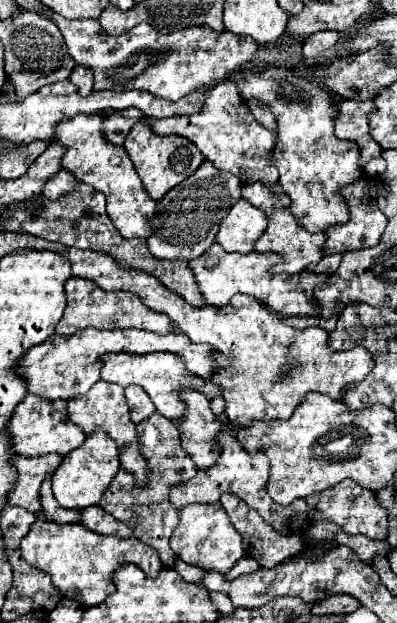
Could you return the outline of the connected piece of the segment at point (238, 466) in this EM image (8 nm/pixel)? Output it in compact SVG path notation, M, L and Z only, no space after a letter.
M221 432L221 434L215 436L215 440L221 446L221 454L219 454L217 462L207 470L199 470L195 474L195 478L191 478L189 482L181 482L181 484L173 486L171 492L169 492L169 502L173 502L173 506L177 506L177 508L183 508L183 506L195 504L195 502L213 504L213 502L219 502L221 494L229 492L229 494L241 498L249 508L257 510L259 516L267 524L277 528L279 532L293 534L295 530L299 530L301 522L305 522L305 518L307 518L307 510L305 510L307 504L305 504L305 500L299 498L297 502L293 502L293 506L277 506L277 502L273 502L269 498L269 494L265 492L267 478L269 478L269 458L265 454L251 456L249 452L245 452L241 448L237 438L231 436L231 434Z

